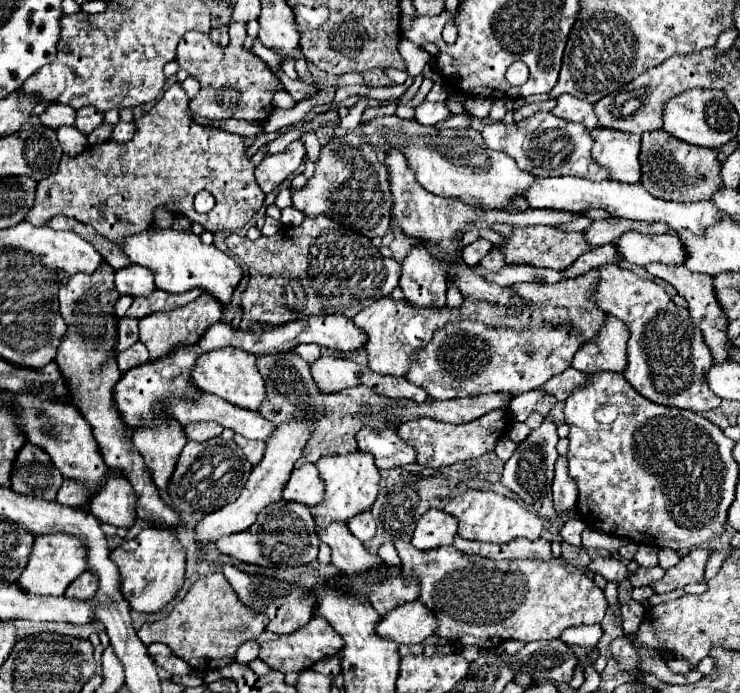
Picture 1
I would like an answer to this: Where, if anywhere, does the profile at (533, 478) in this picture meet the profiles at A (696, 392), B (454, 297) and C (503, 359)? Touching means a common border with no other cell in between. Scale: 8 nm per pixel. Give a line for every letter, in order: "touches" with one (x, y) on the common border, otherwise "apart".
A: apart
B: apart
C: apart

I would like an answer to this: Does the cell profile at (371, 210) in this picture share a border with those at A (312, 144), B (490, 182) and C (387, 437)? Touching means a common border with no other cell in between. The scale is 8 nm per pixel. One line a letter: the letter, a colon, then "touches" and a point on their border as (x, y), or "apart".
A: touches (319, 154)
B: touches (370, 144)
C: apart

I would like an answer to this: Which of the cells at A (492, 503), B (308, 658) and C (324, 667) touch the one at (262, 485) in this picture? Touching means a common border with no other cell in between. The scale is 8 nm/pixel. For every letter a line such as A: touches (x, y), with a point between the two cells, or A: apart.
A: apart
B: apart
C: apart

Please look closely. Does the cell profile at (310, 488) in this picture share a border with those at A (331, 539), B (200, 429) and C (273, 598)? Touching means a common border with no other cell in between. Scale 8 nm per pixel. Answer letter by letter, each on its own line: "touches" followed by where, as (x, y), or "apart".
A: apart
B: apart
C: apart

